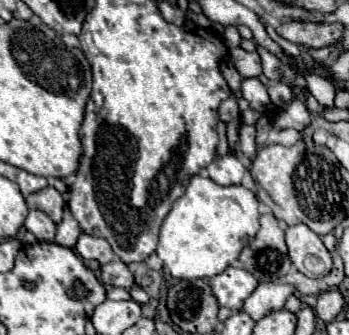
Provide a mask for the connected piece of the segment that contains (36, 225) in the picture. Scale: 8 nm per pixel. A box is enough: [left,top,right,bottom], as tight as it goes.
[24,209,56,241]

